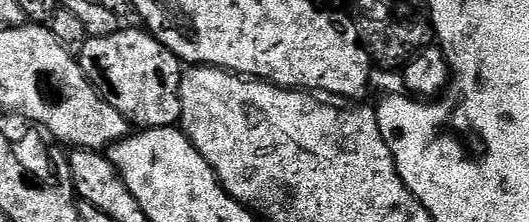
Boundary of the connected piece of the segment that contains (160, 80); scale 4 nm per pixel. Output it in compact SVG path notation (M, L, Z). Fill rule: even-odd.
M120 29L108 37L87 38L84 49L76 58L84 77L88 77L100 97L108 101L108 105L112 105L112 109L116 109L116 113L120 113L135 128L173 127L181 120L180 85L184 64L159 39L154 38L149 30Z

